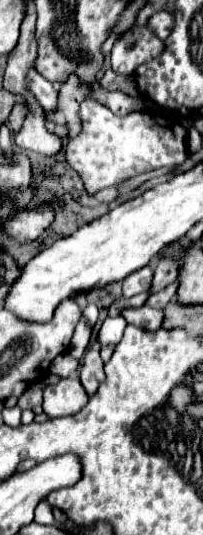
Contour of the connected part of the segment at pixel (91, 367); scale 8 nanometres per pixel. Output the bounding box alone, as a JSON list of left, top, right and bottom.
[80,341,106,395]

